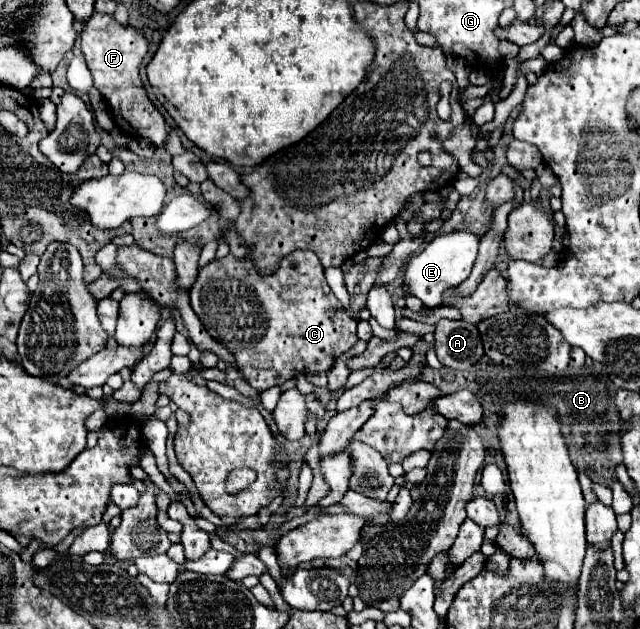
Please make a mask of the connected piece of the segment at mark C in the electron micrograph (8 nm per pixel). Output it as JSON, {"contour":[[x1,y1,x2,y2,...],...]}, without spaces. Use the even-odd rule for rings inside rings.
{"contour":[[293,251,279,263,279,271,269,277,261,277,249,259,235,259,233,255,213,259,209,265,199,269,189,297,193,311,201,319,207,333,235,355,237,369,243,373,249,385,259,391,285,383,295,371,301,375,329,371,335,359,357,341,357,321,351,323,349,313,341,309,343,305,327,285,323,265,313,251],[329,309,337,309,337,313,329,317],[259,315,267,315,267,331,263,331,263,319,259,319]]}

